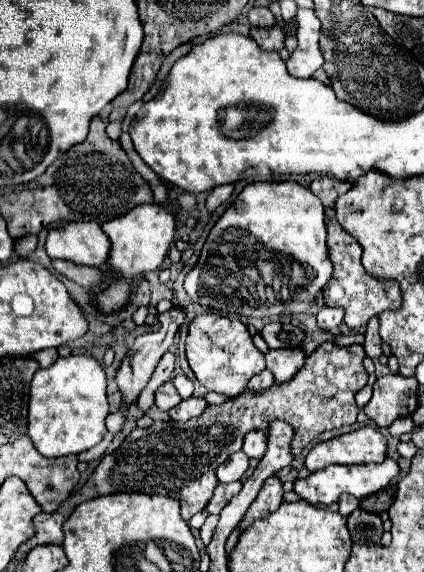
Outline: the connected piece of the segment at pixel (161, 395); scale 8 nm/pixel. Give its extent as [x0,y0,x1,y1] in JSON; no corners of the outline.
[155,380,181,410]

